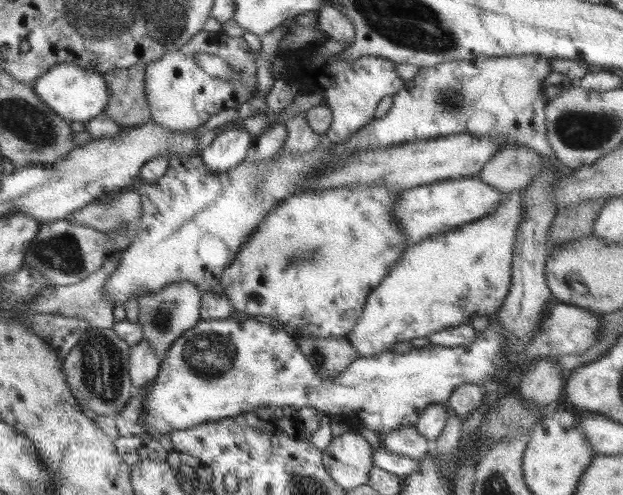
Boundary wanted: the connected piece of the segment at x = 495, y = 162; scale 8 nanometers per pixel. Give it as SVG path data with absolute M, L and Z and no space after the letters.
M525 145L506 146L485 163L477 177L483 183L509 194L533 182L541 164L549 166L550 163L536 150Z

